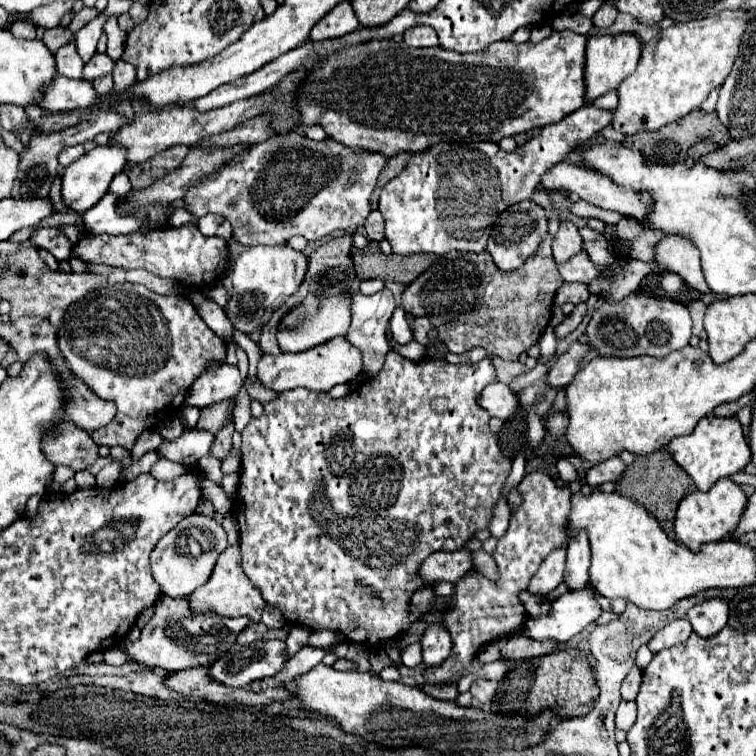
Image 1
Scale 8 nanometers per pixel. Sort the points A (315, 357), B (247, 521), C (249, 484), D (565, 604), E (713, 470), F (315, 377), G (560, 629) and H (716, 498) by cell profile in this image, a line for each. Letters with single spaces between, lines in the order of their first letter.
A F
B C
D G
E
H

